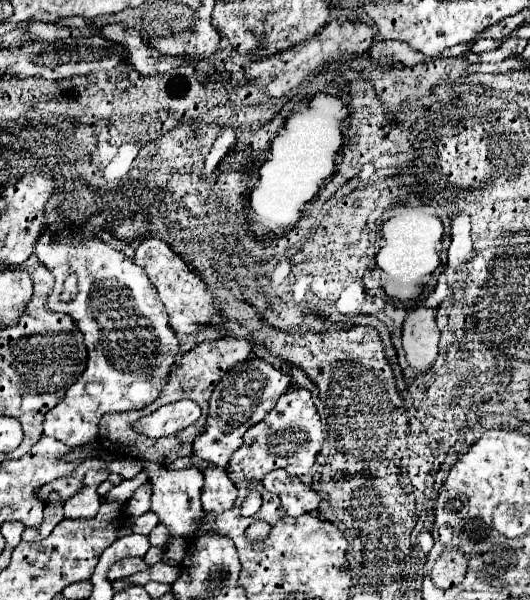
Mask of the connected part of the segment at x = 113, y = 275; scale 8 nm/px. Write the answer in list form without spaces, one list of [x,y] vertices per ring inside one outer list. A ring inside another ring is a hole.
[[[54,238],[50,242],[38,242],[36,252],[38,256],[42,256],[42,260],[48,260],[48,268],[52,268],[52,274],[56,274],[56,284],[46,298],[46,308],[50,312],[66,312],[68,316],[72,316],[76,328],[84,334],[84,342],[88,348],[88,366],[84,374],[76,380],[76,384],[70,386],[64,400],[58,402],[50,410],[50,414],[46,414],[44,434],[64,442],[70,448],[84,446],[96,440],[98,422],[104,414],[142,410],[144,406],[152,404],[160,396],[166,378],[170,376],[170,370],[176,364],[180,342],[176,338],[174,328],[170,326],[166,308],[162,306],[154,286],[146,278],[146,272],[140,266],[136,266],[126,254],[114,250],[108,242],[102,242],[98,238],[88,238],[88,240],[80,240],[78,244],[66,244]],[[68,272],[78,272],[80,292],[72,302],[60,302],[58,296],[62,292],[62,284]]]

